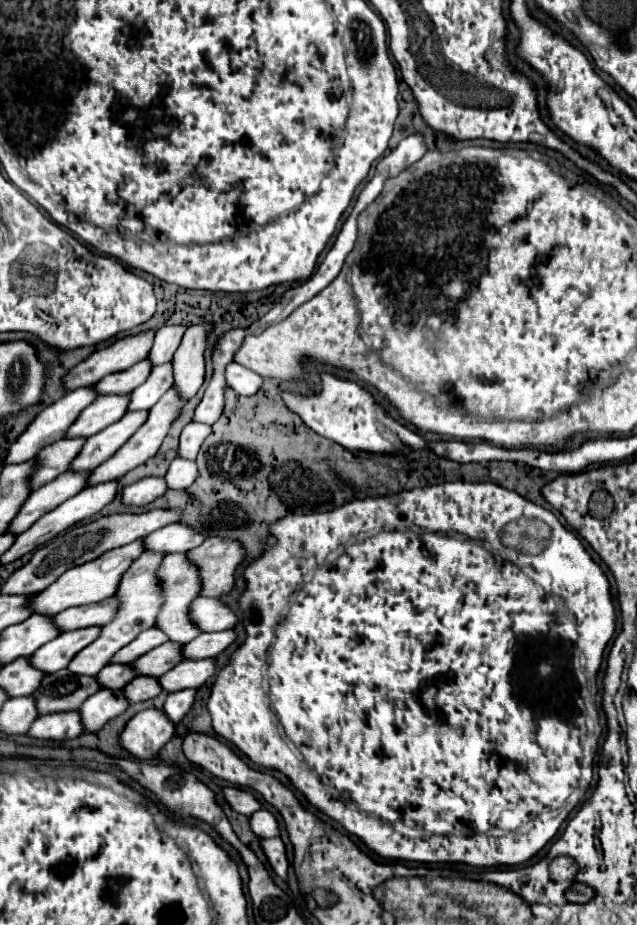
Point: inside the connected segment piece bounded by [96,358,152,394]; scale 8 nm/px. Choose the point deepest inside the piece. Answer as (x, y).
(123, 382)

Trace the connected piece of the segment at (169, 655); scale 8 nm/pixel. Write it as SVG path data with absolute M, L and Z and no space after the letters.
M166 642L166 644L160 644L158 648L146 652L144 656L140 656L138 660L132 662L132 666L138 670L140 676L154 676L154 678L160 678L164 676L170 668L174 668L176 664L180 664L184 660L184 654L182 654L182 644L178 642Z

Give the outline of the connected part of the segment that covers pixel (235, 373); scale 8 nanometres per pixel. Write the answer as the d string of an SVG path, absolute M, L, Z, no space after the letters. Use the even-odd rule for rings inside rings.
M236 362L228 364L226 380L228 380L228 386L242 396L254 396L256 392L260 392L260 388L264 384L264 378L260 374L256 374L254 370L250 370L246 366L240 366Z

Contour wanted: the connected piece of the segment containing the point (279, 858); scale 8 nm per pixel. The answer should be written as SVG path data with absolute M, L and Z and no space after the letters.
M274 838L274 840L262 840L262 848L274 868L274 872L280 878L288 878L288 870L290 870L290 860L286 856L286 846L282 842L282 838Z

